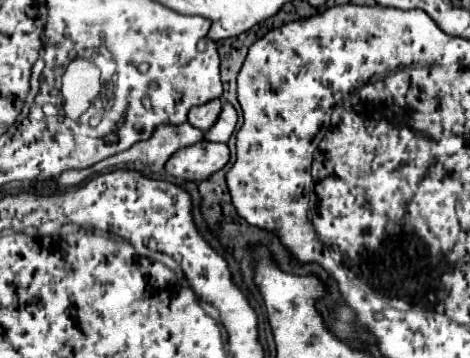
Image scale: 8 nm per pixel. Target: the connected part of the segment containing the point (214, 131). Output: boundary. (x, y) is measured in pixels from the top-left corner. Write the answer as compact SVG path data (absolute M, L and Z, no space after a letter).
M224 101L224 107L222 107L222 113L216 121L216 125L212 125L206 133L204 133L204 139L206 141L214 141L214 143L226 143L230 139L230 135L234 133L234 127L236 127L236 109Z

